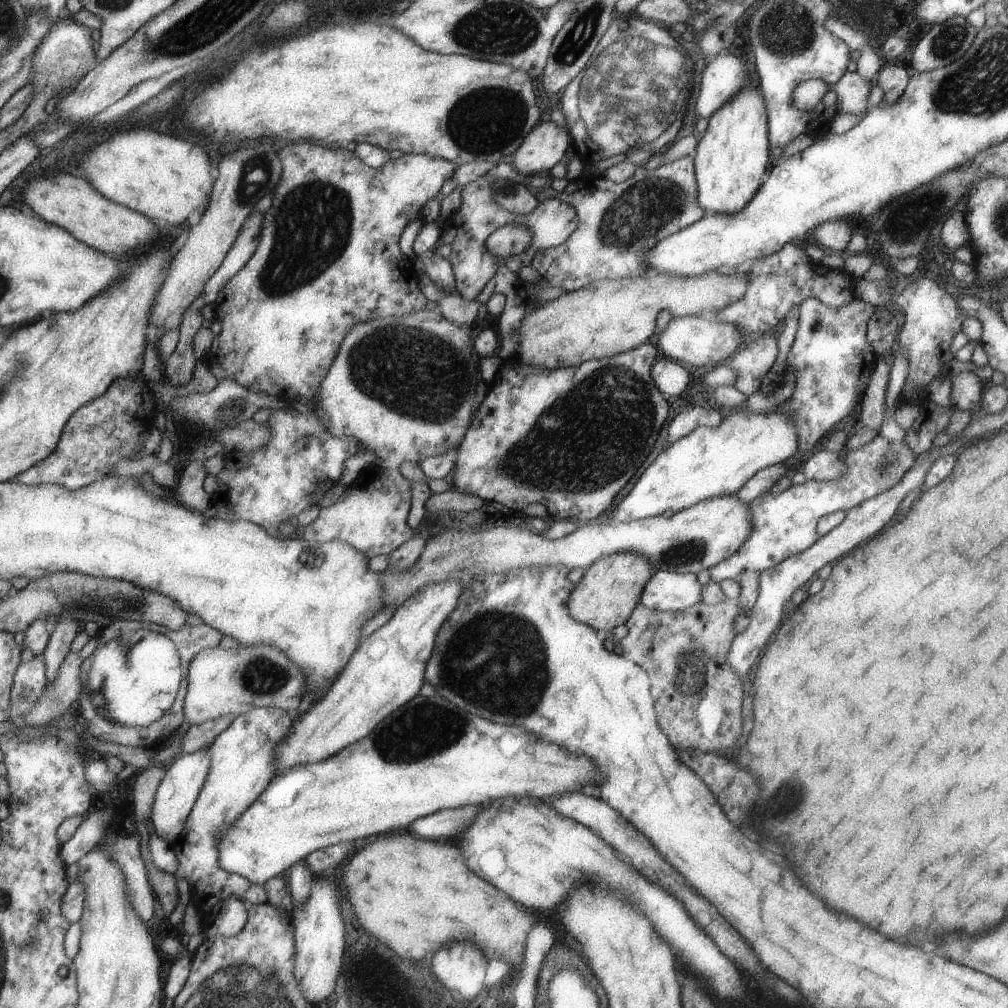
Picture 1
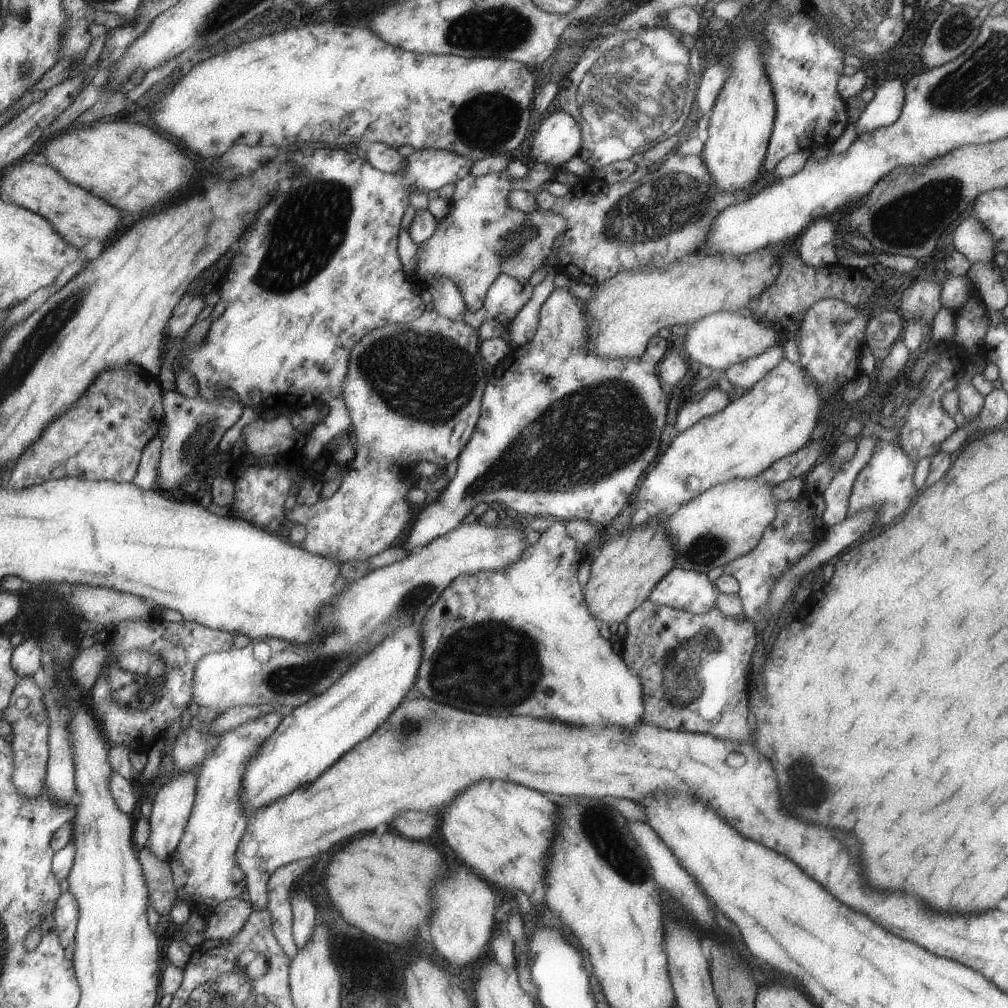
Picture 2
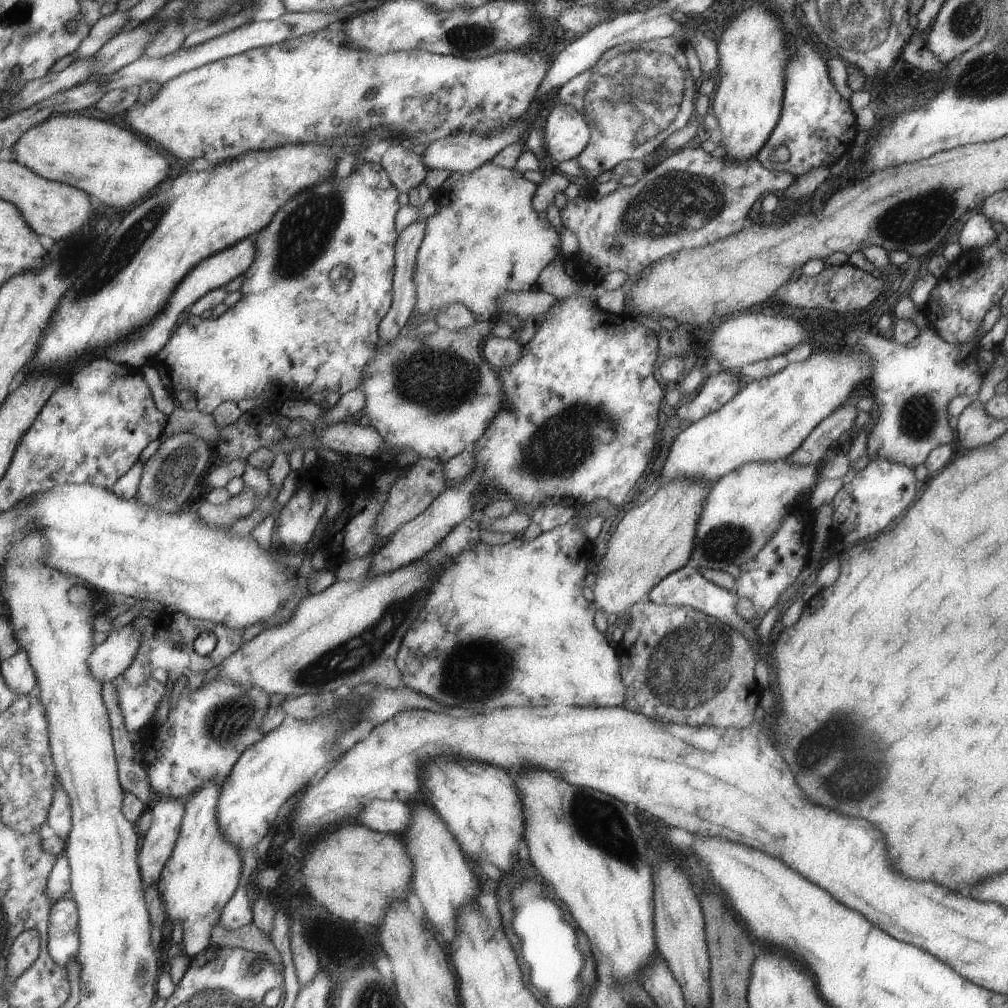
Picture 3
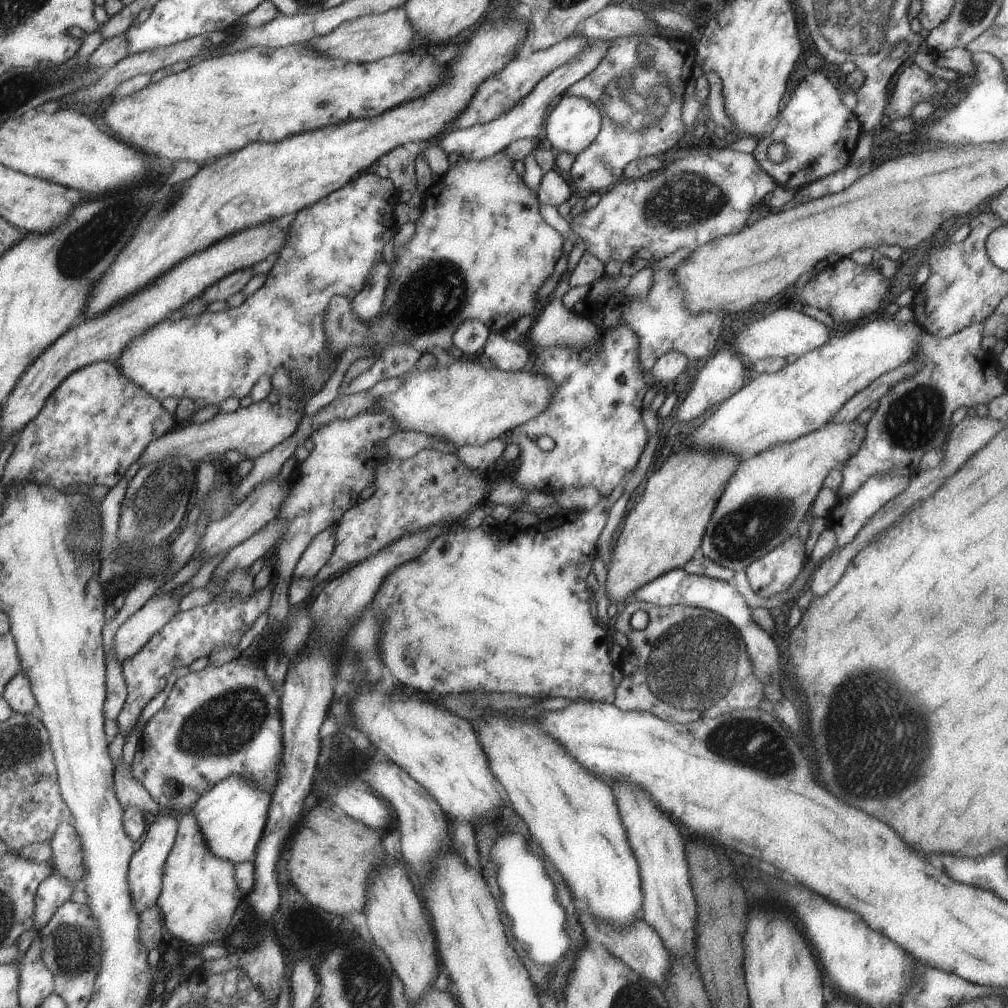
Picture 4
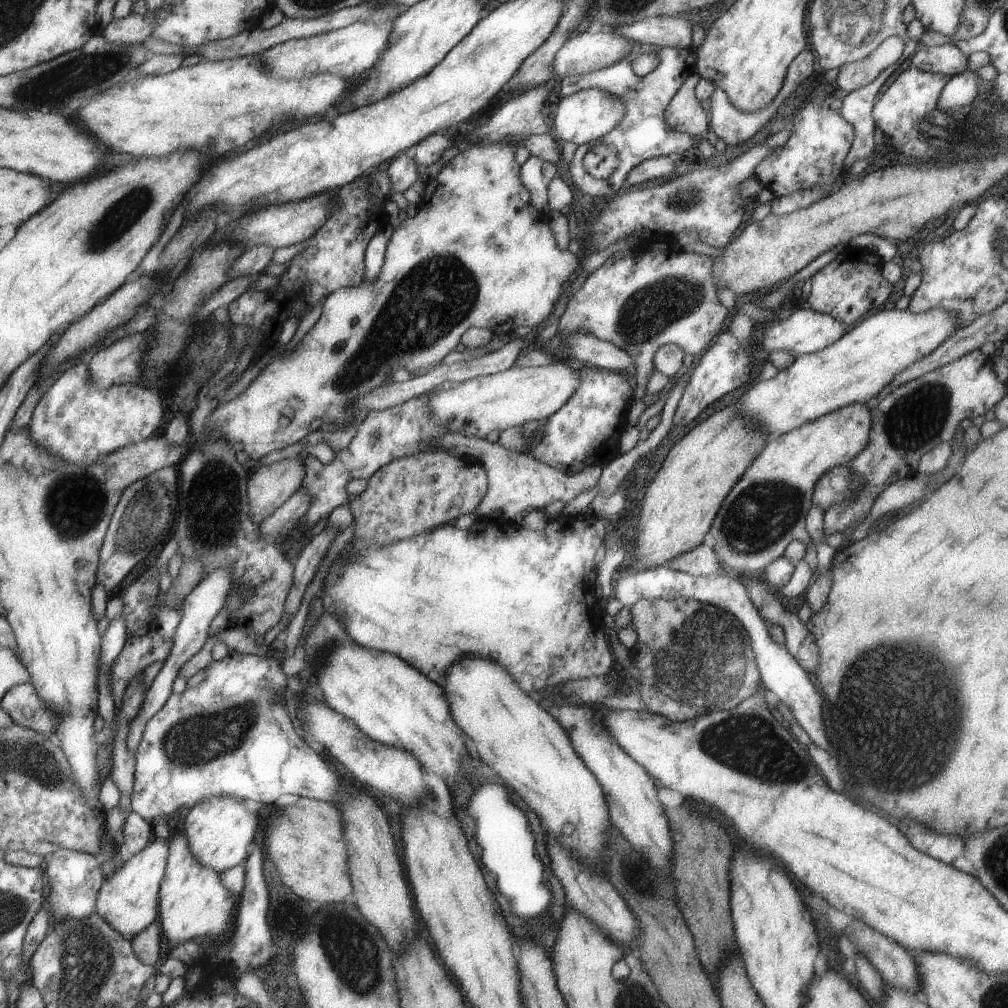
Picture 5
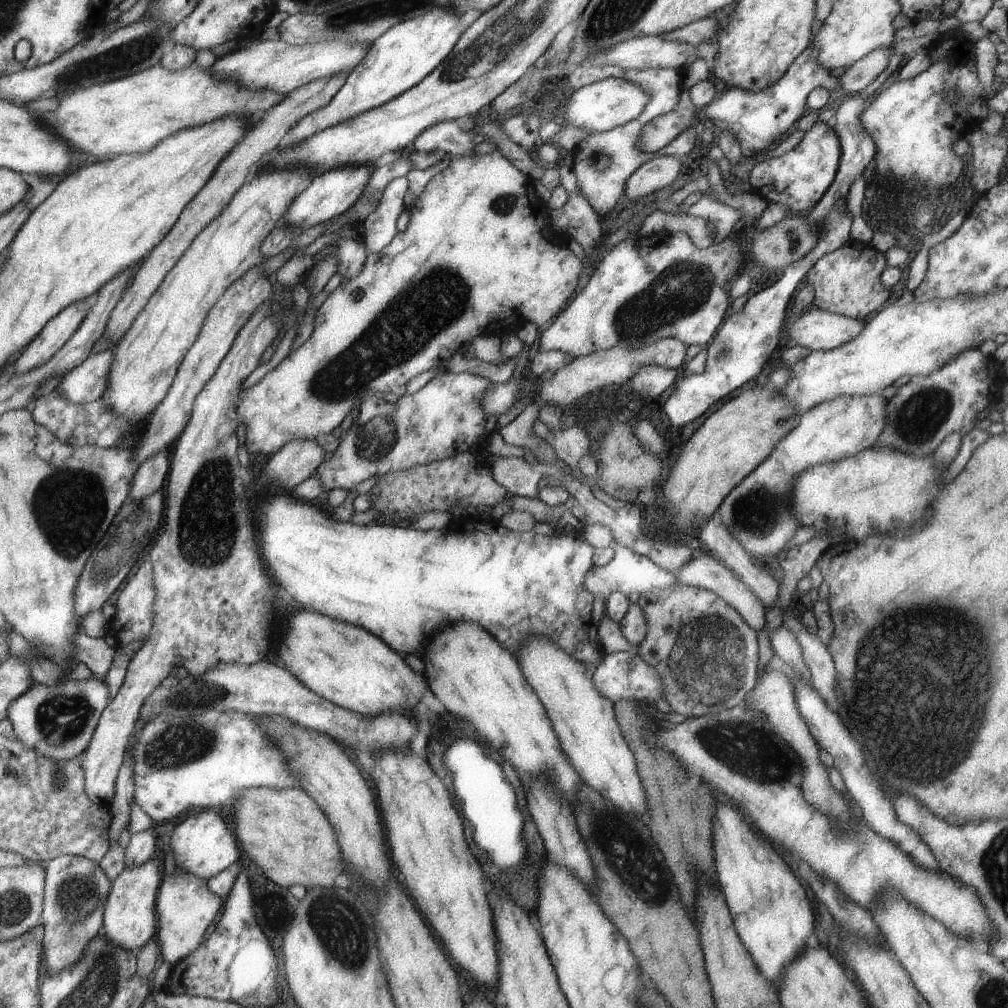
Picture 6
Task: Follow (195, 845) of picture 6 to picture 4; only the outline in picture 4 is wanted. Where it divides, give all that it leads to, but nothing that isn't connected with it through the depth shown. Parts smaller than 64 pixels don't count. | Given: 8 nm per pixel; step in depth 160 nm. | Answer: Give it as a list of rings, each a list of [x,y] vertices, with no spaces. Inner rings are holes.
[[[228,776],[204,792],[192,806],[191,813],[209,852],[233,864],[252,862],[265,826],[270,800],[271,795],[257,790],[253,783],[238,776]]]

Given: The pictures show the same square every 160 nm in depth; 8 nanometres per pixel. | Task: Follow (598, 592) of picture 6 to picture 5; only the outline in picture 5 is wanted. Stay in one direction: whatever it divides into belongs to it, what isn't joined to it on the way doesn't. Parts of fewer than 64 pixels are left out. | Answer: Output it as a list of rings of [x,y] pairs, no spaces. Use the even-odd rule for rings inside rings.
[[[622,564],[613,574],[613,594],[623,606],[632,606],[639,600],[673,600],[691,599],[705,604],[711,604],[715,608],[721,608],[737,618],[737,622],[743,626],[743,630],[749,636],[753,660],[760,678],[760,684],[771,691],[779,702],[789,708],[795,722],[807,733],[809,739],[821,750],[835,754],[833,746],[829,744],[825,732],[823,732],[823,720],[821,720],[821,706],[823,696],[811,674],[803,671],[799,664],[789,654],[783,644],[775,644],[768,634],[768,624],[757,613],[755,606],[749,600],[747,590],[738,579],[726,577],[725,575],[713,576],[690,576],[688,573],[677,572],[673,568],[661,565],[657,568],[645,568],[639,570]]]

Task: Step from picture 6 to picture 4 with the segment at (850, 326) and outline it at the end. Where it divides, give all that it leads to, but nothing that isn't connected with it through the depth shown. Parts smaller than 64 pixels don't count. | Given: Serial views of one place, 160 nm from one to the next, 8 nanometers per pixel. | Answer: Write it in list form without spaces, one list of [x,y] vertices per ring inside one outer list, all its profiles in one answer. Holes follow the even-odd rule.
[[[791,306],[789,310],[777,310],[760,320],[753,321],[750,325],[745,326],[735,342],[730,346],[739,354],[743,361],[750,365],[759,359],[767,357],[787,358],[789,354],[801,356],[818,346],[821,346],[829,338],[829,330],[825,324],[805,315],[799,307]]]

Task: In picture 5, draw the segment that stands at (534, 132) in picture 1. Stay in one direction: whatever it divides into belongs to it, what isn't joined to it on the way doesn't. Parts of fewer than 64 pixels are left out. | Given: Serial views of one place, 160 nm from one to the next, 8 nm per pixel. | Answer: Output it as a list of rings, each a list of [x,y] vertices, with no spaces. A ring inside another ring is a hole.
[[[599,88],[583,89],[567,97],[561,97],[553,118],[550,133],[557,142],[569,142],[579,147],[593,140],[601,139],[607,132],[617,127],[617,122],[623,119],[625,106],[621,98],[607,94]]]

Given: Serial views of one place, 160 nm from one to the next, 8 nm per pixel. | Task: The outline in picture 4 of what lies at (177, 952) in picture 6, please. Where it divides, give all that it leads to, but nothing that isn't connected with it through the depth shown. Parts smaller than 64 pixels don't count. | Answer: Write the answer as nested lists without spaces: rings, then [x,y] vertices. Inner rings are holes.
[[[190,812],[181,816],[170,853],[162,870],[162,887],[155,906],[160,910],[168,933],[189,944],[221,943],[239,902],[245,897],[233,876],[234,864],[213,856],[205,846],[199,827]]]

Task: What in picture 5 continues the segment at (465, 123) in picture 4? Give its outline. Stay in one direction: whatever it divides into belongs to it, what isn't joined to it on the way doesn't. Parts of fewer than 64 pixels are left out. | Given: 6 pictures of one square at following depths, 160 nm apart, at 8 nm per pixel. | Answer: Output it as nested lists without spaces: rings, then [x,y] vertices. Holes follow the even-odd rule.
[[[600,29],[568,38],[555,52],[551,70],[559,78],[565,75],[583,75],[608,68],[621,60],[634,42],[621,34]]]

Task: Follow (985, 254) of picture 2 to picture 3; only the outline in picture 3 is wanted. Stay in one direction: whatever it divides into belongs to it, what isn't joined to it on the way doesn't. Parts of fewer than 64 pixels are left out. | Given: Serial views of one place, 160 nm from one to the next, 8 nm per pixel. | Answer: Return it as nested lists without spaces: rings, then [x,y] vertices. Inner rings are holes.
[[[975,213],[963,225],[958,243],[965,252],[992,243],[996,237],[996,226],[983,214]]]

